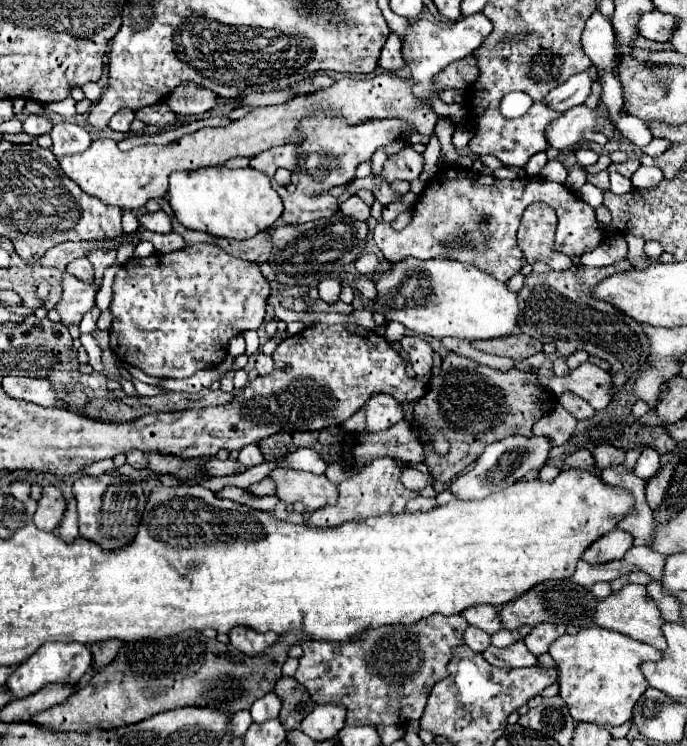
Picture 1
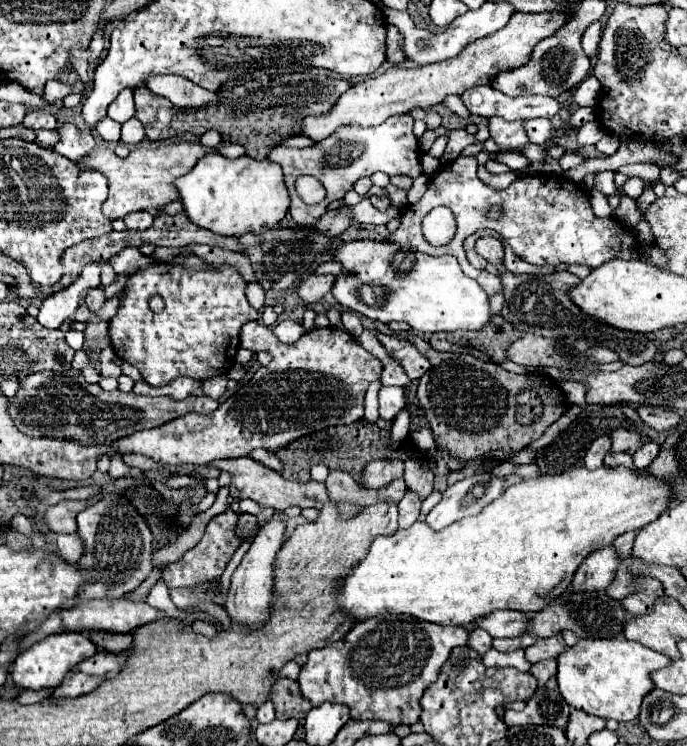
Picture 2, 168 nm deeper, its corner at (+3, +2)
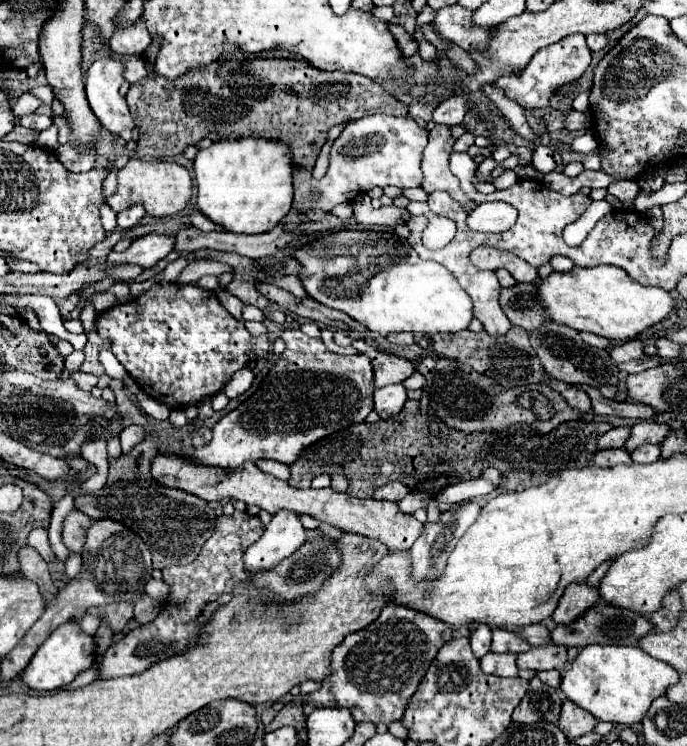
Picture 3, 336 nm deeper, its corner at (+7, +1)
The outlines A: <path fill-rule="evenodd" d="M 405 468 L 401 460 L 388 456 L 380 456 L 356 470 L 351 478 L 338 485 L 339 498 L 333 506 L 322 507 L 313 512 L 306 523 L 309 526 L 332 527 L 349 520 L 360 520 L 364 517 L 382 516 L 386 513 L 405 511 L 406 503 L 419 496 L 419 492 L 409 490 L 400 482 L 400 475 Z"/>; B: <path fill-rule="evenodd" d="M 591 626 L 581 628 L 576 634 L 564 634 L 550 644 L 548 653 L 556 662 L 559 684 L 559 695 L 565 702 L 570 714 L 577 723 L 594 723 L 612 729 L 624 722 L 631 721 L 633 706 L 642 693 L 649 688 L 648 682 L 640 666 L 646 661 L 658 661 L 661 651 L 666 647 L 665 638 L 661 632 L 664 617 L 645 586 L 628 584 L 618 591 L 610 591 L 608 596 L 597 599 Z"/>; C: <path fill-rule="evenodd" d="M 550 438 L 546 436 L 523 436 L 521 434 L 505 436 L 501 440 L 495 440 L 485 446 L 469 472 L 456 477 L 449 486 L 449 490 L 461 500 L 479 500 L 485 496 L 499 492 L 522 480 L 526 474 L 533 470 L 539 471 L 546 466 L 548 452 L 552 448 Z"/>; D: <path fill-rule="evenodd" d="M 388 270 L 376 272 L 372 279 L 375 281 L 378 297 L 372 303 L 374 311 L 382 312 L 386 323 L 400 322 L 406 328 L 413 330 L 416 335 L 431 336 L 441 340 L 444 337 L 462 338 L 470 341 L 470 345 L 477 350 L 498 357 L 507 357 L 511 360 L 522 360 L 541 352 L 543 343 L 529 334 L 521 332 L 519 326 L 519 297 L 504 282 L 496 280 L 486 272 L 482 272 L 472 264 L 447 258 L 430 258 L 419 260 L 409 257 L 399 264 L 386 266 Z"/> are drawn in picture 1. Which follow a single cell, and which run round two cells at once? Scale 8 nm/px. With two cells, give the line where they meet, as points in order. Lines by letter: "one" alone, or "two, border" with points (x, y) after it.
A: one
B: two, border (592, 625), (600, 625), (627, 634), (639, 641), (650, 643), (660, 651)
C: one
D: two, border (520, 331), (510, 335), (487, 339), (473, 339), (470, 341)

